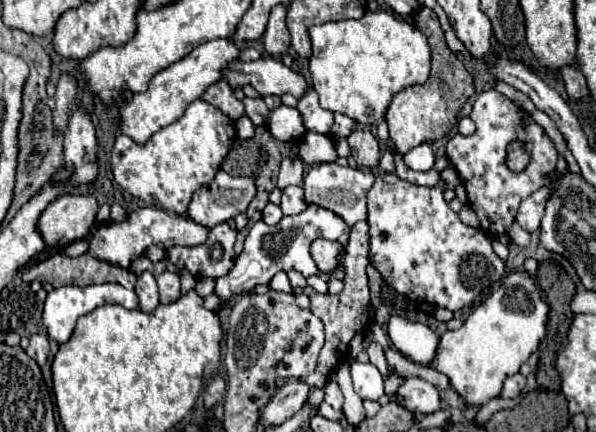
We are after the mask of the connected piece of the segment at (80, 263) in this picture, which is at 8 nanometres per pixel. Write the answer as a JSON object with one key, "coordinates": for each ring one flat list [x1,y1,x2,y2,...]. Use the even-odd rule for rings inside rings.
{"coordinates":[[84,253,80,257,68,257,68,255,52,255,50,259,46,261,40,261,28,269,22,271,22,279,24,281,46,281,54,287,64,287,64,285,76,285,76,287,88,287,88,285,94,285,94,283,118,283,118,285,124,285,124,287,130,287,134,289,134,283,136,283,136,275,124,267,118,267,118,265,112,265,108,261,100,261,96,257,92,257,90,253]]}

